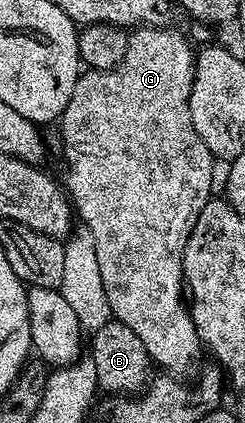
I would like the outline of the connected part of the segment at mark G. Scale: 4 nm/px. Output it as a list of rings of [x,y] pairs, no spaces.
[[[142,26],[134,29],[129,34],[129,43],[127,50],[123,52],[121,63],[110,70],[91,70],[86,69],[81,77],[77,79],[75,84],[75,92],[71,92],[71,100],[67,104],[67,108],[62,112],[59,119],[59,127],[61,126],[61,142],[65,145],[65,162],[69,165],[69,186],[67,182],[67,193],[71,199],[71,205],[75,211],[76,217],[85,221],[84,229],[93,237],[95,244],[95,260],[99,260],[99,276],[103,276],[103,292],[107,292],[107,304],[109,305],[109,313],[116,321],[127,324],[127,328],[131,328],[131,332],[135,332],[135,336],[139,336],[139,340],[143,340],[143,348],[147,348],[150,359],[154,363],[157,362],[162,366],[162,371],[168,372],[173,376],[185,376],[185,373],[192,368],[197,362],[197,353],[202,353],[203,347],[201,337],[197,335],[197,329],[193,323],[193,318],[189,315],[186,299],[183,297],[183,283],[185,281],[185,273],[183,272],[183,256],[187,248],[187,240],[191,236],[191,232],[195,228],[195,220],[199,220],[199,212],[203,212],[203,208],[208,204],[213,194],[211,184],[211,172],[214,164],[213,153],[207,148],[207,144],[203,144],[203,140],[199,140],[199,132],[195,132],[195,124],[191,124],[191,108],[189,107],[189,96],[191,94],[191,84],[193,83],[193,63],[195,61],[194,47],[189,47],[189,42],[177,30],[169,30],[165,26]]]

